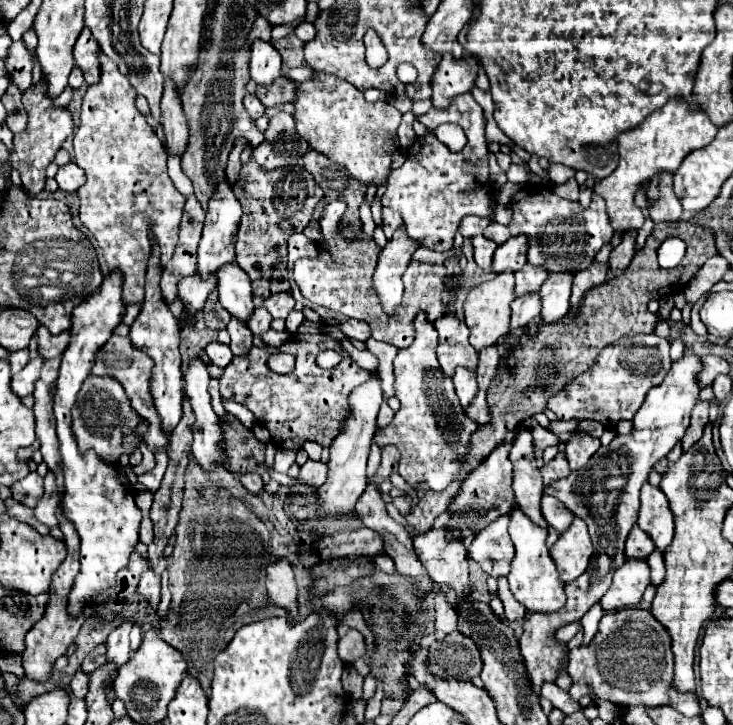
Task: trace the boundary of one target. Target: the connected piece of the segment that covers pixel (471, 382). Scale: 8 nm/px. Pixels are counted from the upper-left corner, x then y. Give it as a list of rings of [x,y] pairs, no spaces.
[[[458,367],[456,375],[452,377],[454,387],[456,387],[456,395],[462,401],[462,407],[466,409],[470,405],[470,401],[474,399],[476,391],[478,391],[478,383],[476,383],[476,371],[466,369],[466,367]]]

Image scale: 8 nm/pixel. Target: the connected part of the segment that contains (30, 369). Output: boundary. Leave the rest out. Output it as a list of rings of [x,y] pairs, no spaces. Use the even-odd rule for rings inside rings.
[[[36,357],[32,359],[20,373],[12,375],[12,391],[18,395],[18,397],[24,397],[24,395],[32,395],[34,391],[34,383],[38,381],[38,373],[40,373],[40,367],[42,367],[42,357]]]

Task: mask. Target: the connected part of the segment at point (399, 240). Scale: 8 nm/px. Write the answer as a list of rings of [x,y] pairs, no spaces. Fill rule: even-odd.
[[[404,225],[402,229],[398,229],[398,233],[394,233],[384,251],[380,253],[378,259],[378,267],[374,273],[374,287],[382,299],[384,311],[390,315],[394,313],[394,309],[400,305],[402,293],[404,293],[404,283],[402,283],[402,273],[406,271],[406,267],[412,261],[412,253],[418,249],[418,241],[414,241]]]

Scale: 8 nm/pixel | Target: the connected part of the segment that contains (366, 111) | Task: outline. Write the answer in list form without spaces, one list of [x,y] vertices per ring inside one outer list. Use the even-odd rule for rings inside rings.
[[[314,73],[310,81],[298,85],[298,99],[294,101],[294,107],[296,133],[308,141],[312,149],[324,153],[358,181],[380,185],[386,179],[392,153],[398,149],[396,129],[402,119],[402,113],[394,105],[386,101],[368,103],[362,91],[354,89],[354,85],[330,73]]]

